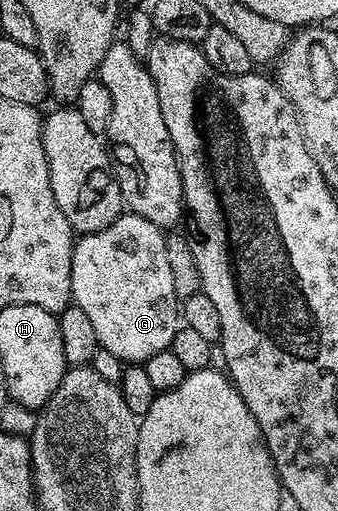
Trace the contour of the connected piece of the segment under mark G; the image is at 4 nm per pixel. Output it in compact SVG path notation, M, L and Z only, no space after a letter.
M122 214L102 232L86 232L73 245L70 258L69 290L72 303L91 322L100 347L122 362L144 362L151 354L166 351L179 327L179 297L173 293L171 262L167 262L166 233L147 218Z

